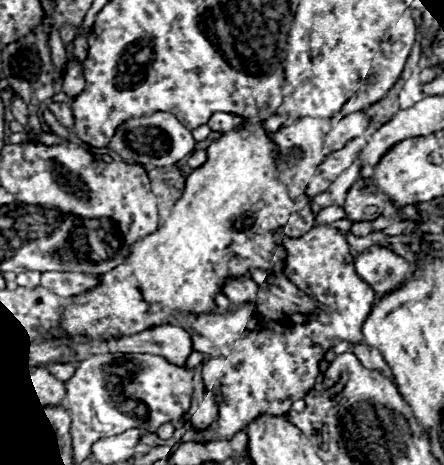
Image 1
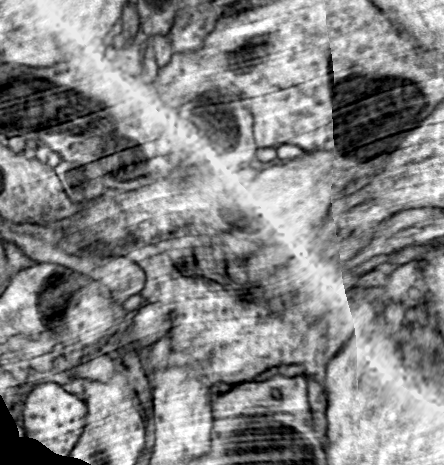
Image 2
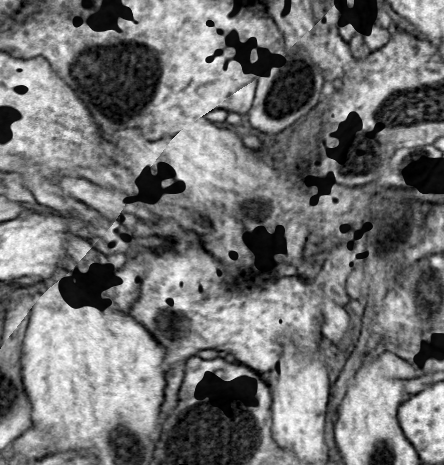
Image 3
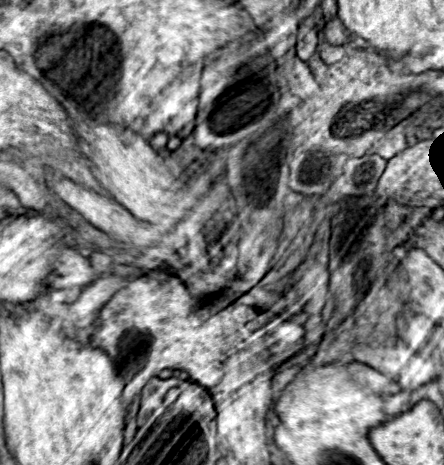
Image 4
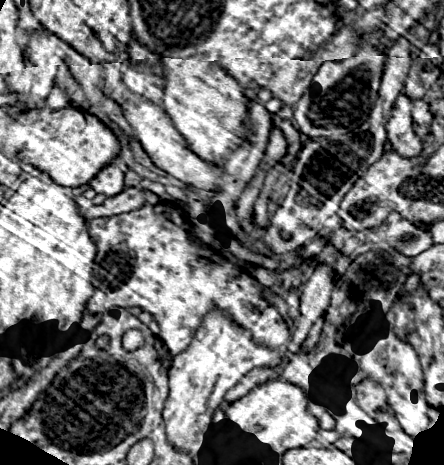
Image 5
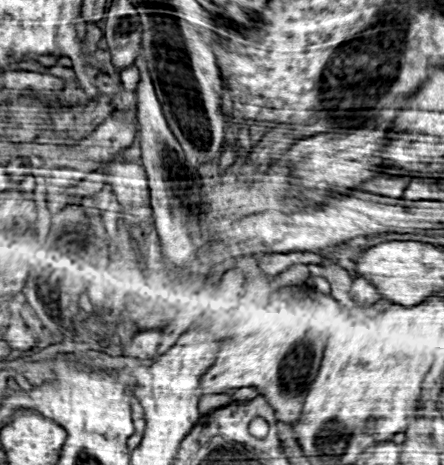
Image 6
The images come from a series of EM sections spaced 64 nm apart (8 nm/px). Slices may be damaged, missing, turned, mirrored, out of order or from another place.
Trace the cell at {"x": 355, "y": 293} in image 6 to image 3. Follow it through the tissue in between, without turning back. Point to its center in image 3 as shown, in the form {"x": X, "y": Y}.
{"x": 29, "y": 245}

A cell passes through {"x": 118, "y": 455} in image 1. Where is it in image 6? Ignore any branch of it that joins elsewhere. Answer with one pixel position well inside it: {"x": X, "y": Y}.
{"x": 20, "y": 338}

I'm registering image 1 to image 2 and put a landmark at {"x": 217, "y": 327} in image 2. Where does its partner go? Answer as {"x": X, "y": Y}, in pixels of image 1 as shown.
{"x": 259, "y": 364}

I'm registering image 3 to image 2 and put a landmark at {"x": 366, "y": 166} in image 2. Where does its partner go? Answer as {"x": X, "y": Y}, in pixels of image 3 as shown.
{"x": 119, "y": 129}

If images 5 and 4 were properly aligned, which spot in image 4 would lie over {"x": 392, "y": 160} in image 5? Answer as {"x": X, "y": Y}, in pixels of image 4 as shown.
{"x": 314, "y": 116}

